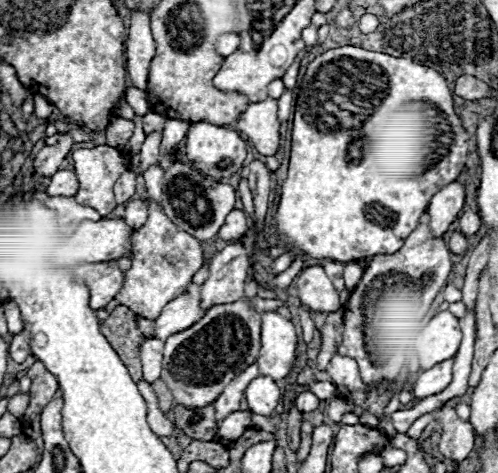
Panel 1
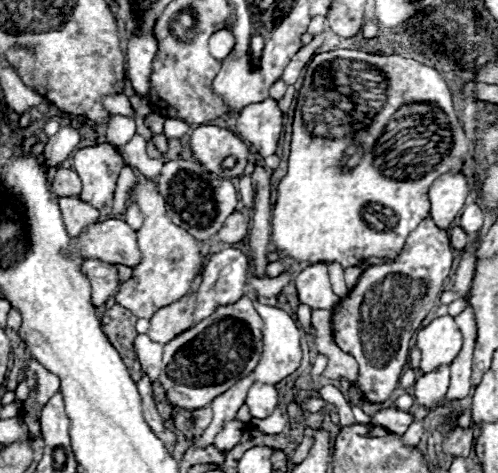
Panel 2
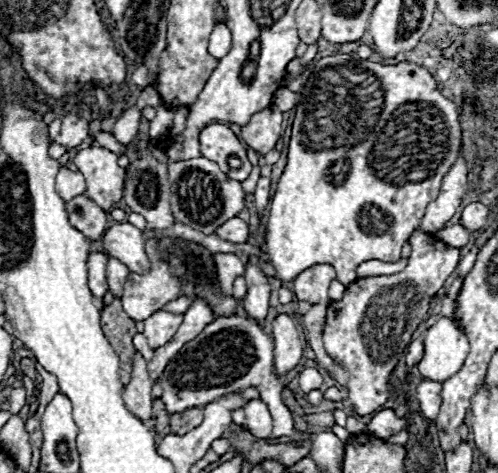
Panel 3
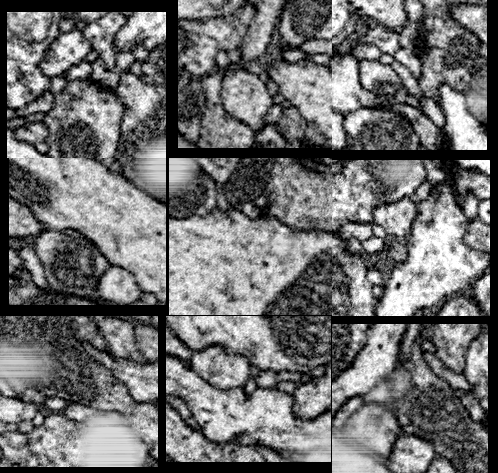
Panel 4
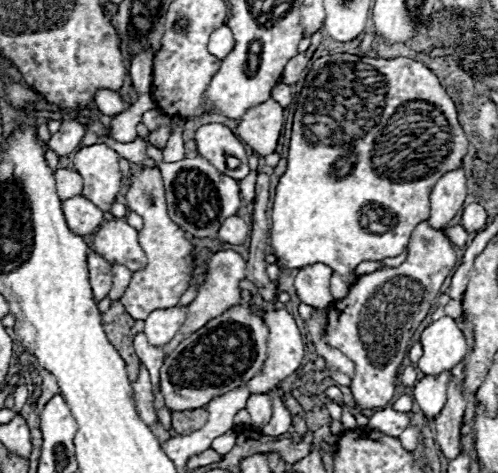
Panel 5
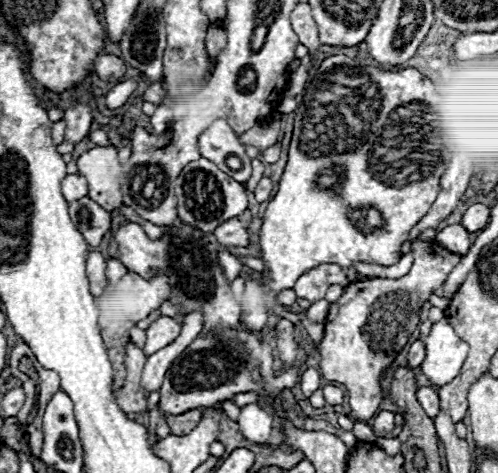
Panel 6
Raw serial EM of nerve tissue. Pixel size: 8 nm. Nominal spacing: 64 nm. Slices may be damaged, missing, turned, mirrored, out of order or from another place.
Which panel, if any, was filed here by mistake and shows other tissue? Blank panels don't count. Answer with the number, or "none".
4

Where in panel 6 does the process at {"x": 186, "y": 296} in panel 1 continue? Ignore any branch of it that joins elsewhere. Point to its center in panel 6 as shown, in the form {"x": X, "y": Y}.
{"x": 163, "y": 332}

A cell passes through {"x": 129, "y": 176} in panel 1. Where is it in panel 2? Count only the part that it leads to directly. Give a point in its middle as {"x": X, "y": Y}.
{"x": 126, "y": 183}

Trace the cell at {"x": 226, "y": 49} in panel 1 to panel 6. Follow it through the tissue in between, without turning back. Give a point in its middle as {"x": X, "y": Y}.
{"x": 215, "y": 41}

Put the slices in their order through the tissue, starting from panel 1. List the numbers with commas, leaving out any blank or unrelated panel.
1, 2, 5, 3, 6

